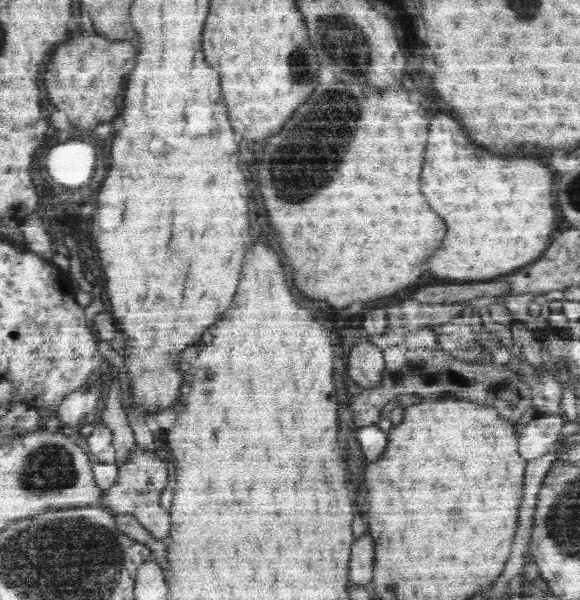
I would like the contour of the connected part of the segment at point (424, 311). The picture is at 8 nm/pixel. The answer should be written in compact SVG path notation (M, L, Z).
M407 300L387 306L387 330L380 334L380 349L403 345L405 336L415 328L446 327L462 315L461 304L417 304Z

